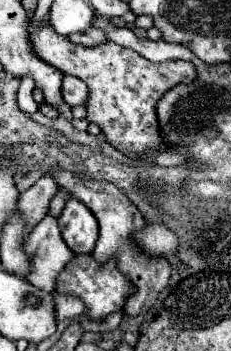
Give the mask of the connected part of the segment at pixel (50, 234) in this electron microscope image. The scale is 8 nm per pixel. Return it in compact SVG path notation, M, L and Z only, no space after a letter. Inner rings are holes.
M47 215L39 225L35 225L27 237L27 255L31 261L31 273L27 273L27 281L43 291L55 291L57 275L63 271L67 261L75 257L75 253L65 245L59 233L57 219Z

